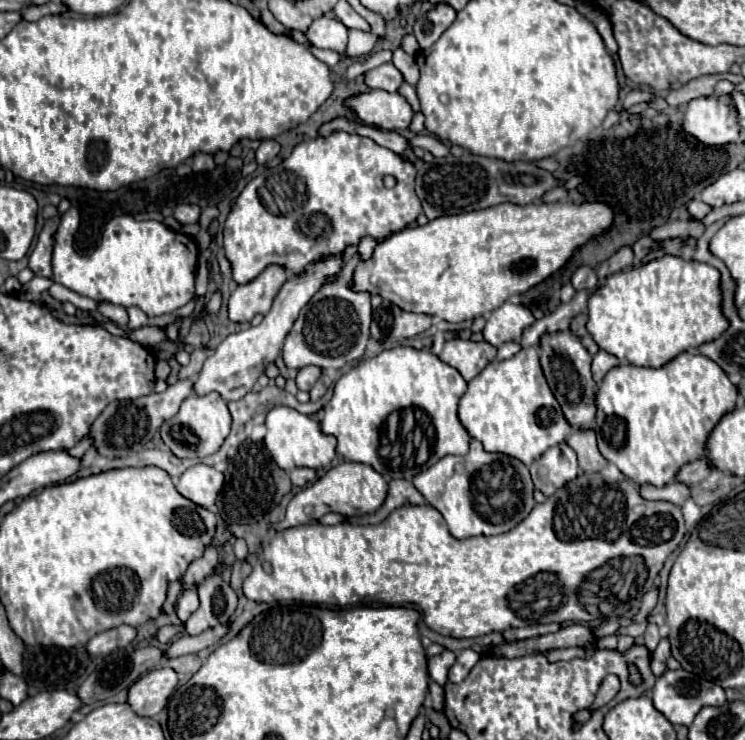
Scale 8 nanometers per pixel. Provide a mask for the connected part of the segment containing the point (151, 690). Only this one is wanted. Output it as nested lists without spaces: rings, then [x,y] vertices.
[[[173,668],[151,670],[129,688],[129,704],[139,716],[159,714],[173,694],[179,678]]]

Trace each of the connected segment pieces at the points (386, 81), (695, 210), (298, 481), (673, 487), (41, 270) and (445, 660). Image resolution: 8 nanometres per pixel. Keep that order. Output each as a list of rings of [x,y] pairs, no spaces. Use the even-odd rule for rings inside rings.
[[[381,64],[379,68],[373,68],[365,74],[365,84],[369,88],[381,88],[387,92],[397,92],[397,88],[403,84],[403,74],[391,64]]]
[[[693,199],[688,203],[687,209],[689,211],[690,218],[693,220],[700,220],[711,211],[711,207],[709,205],[696,199]]]
[[[295,468],[291,472],[291,482],[295,486],[305,486],[305,484],[309,484],[313,480],[315,480],[315,470],[311,470],[311,468]]]
[[[671,482],[671,484],[661,486],[661,488],[643,484],[639,490],[641,490],[641,496],[647,498],[647,500],[649,498],[651,500],[669,500],[669,502],[673,502],[677,506],[683,506],[683,502],[691,496],[691,488],[687,484],[683,484],[683,482]]]
[[[59,216],[51,218],[45,222],[37,246],[33,248],[31,256],[29,256],[29,268],[33,270],[35,276],[43,276],[43,278],[51,278],[51,256],[53,256],[53,234],[57,232],[59,226]]]
[[[445,650],[443,654],[429,658],[429,676],[431,676],[437,684],[445,686],[447,674],[449,674],[449,668],[453,666],[453,662],[455,662],[455,654],[453,654],[451,650]]]

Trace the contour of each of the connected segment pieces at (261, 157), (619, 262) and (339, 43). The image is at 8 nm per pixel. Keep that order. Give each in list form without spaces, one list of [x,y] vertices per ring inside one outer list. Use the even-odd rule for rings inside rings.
[[[263,140],[255,152],[255,160],[257,160],[257,164],[265,164],[267,160],[275,158],[277,154],[279,154],[279,144],[275,140]]]
[[[625,246],[619,252],[615,252],[609,260],[605,260],[603,264],[599,264],[599,268],[595,272],[597,272],[599,280],[605,280],[607,276],[611,276],[615,272],[621,272],[627,266],[631,266],[631,262],[633,262],[633,250],[629,246]]]
[[[321,16],[321,18],[313,20],[313,24],[309,26],[309,30],[305,34],[307,34],[309,42],[315,44],[317,48],[327,48],[327,50],[335,50],[335,52],[343,54],[347,48],[347,32],[349,32],[349,28],[345,24],[341,24],[339,20]]]

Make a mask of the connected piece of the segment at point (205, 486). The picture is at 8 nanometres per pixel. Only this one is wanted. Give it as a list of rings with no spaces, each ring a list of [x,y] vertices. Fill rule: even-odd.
[[[195,464],[177,478],[175,488],[195,504],[211,508],[219,496],[223,482],[225,482],[223,472],[217,472],[207,464]]]

